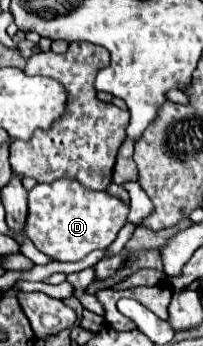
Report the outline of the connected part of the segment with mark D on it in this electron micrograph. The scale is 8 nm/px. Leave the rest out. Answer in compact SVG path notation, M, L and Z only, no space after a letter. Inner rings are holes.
M56 179L56 183L36 185L28 193L28 217L24 235L38 251L54 261L80 261L96 249L106 249L126 223L130 207L106 191L92 191L76 179Z

